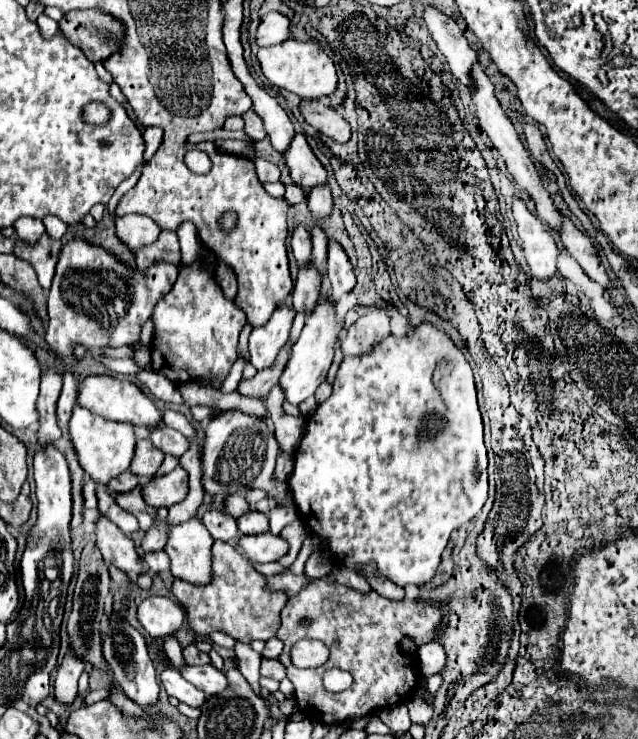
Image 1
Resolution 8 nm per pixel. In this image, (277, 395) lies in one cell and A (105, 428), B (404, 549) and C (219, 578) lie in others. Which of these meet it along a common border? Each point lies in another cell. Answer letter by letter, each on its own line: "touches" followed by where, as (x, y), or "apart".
A: apart
B: touches (302, 436)
C: apart

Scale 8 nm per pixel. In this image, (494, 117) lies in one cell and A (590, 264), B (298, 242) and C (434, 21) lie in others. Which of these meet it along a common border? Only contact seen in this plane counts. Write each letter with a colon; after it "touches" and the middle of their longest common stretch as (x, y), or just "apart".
A: touches (562, 222)
B: apart
C: touches (472, 76)

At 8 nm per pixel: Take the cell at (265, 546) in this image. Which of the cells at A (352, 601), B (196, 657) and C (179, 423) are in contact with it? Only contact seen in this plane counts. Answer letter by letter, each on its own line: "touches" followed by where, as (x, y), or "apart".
A: apart
B: apart
C: apart

